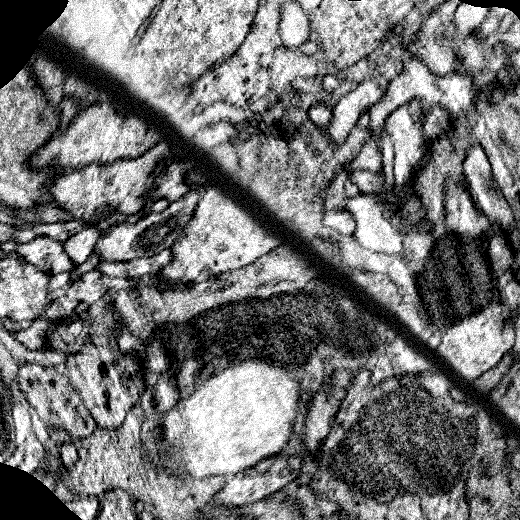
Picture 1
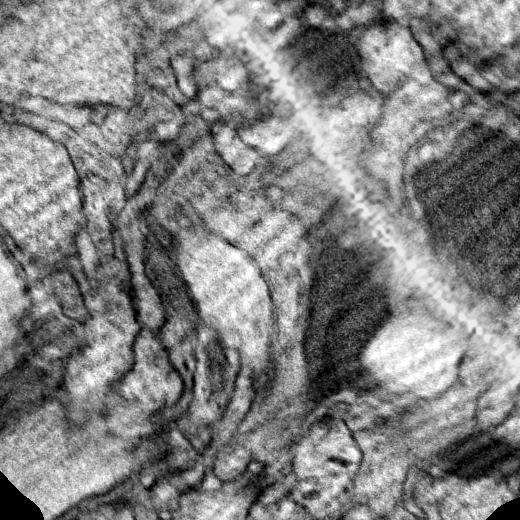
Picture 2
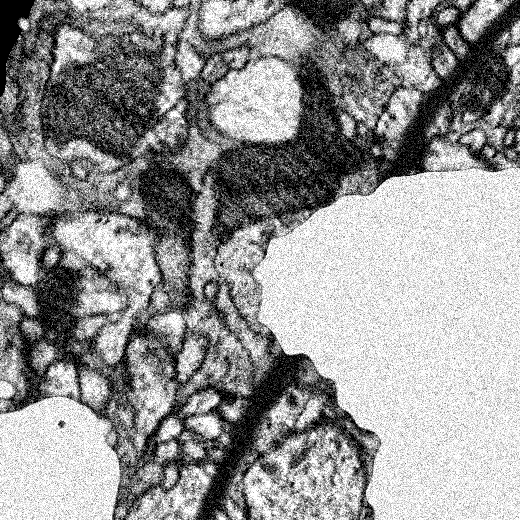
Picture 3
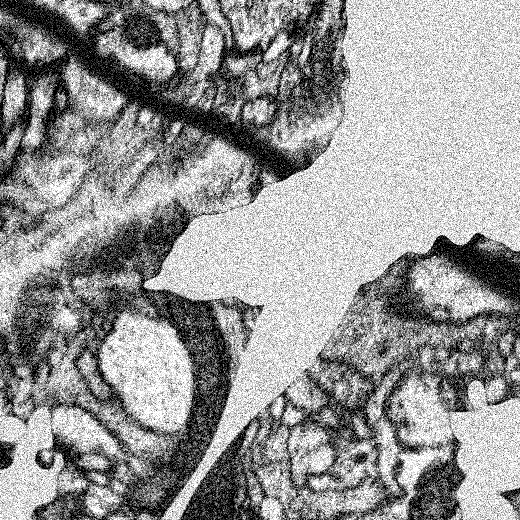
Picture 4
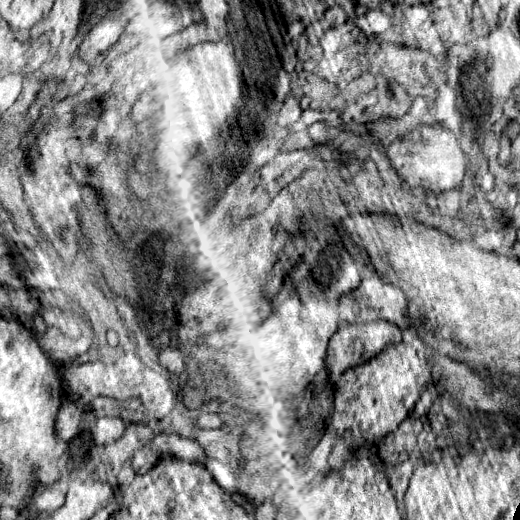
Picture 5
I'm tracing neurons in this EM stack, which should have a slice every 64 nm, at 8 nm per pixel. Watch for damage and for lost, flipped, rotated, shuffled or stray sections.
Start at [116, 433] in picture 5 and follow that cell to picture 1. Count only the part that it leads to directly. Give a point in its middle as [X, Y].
[460, 216]

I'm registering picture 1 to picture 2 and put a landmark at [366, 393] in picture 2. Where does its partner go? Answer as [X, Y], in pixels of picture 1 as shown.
[186, 397]

